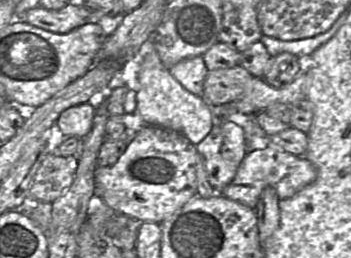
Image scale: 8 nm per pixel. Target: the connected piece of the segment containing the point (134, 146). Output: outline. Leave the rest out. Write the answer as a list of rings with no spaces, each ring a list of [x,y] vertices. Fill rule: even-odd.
[[[144,125],[131,136],[127,150],[114,165],[96,167],[95,198],[139,223],[161,224],[197,195],[199,160],[196,146],[181,133]]]

